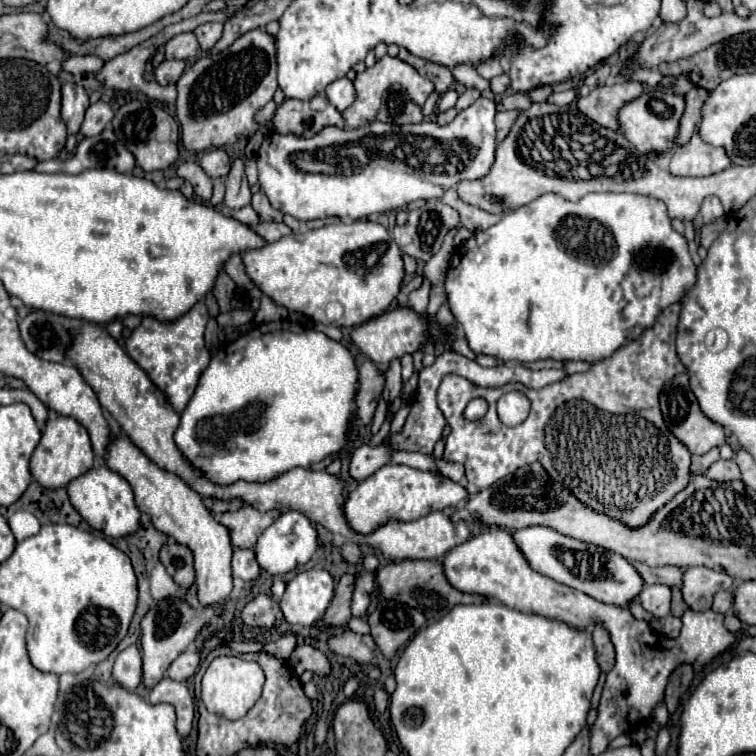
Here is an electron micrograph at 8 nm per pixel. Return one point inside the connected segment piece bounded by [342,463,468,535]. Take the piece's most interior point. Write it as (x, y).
(395, 492)

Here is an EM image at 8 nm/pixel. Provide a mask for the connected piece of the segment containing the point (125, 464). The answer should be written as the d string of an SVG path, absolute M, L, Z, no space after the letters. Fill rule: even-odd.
M122 433L112 435L104 461L112 471L118 471L132 485L140 513L146 513L158 531L192 549L200 605L226 601L232 593L232 543L228 539L228 529L212 517L212 513L204 507L200 495L178 475L160 469Z

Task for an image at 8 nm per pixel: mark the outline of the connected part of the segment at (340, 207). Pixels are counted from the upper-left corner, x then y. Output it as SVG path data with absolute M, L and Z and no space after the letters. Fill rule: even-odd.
M480 97L474 105L460 111L456 119L444 127L430 121L422 121L418 125L408 127L372 121L360 129L326 127L324 131L320 131L320 135L312 139L296 139L296 135L270 133L256 153L260 173L258 181L272 207L296 217L298 221L324 217L364 219L374 213L406 207L410 201L416 199L442 197L446 189L460 183L464 177L466 179L484 177L492 167L496 151L494 115L496 115L494 101Z

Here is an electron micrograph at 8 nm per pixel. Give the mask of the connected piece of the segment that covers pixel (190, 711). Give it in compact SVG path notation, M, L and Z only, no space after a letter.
M160 679L152 691L150 691L150 701L152 703L170 703L176 709L176 729L182 737L186 737L192 729L192 719L194 719L194 699L182 681L174 679Z

